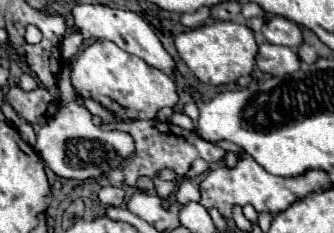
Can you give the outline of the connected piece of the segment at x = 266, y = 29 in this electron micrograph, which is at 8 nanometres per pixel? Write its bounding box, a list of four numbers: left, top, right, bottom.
[262,16,302,50]

